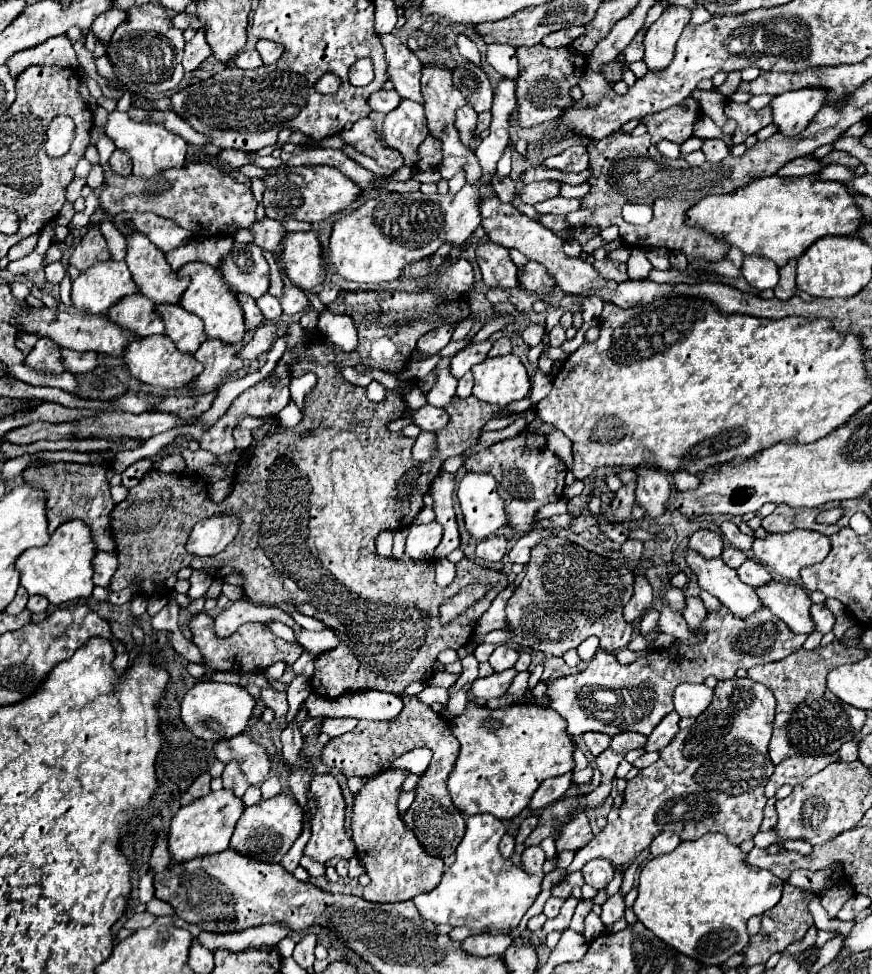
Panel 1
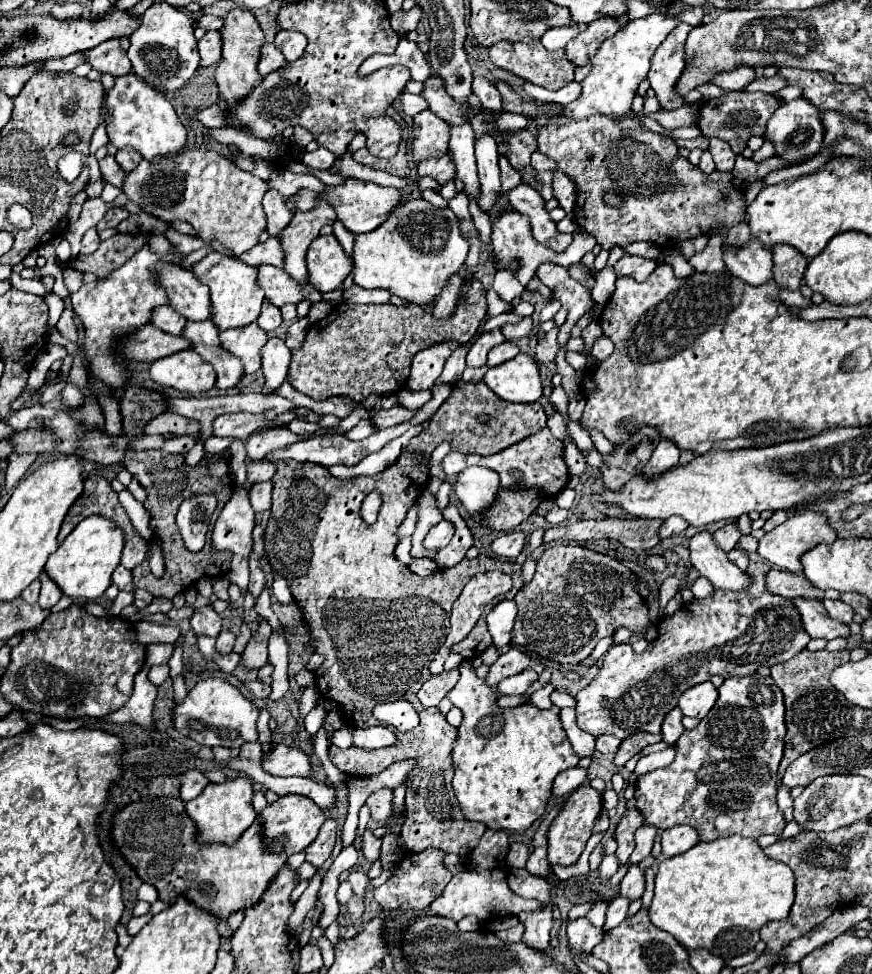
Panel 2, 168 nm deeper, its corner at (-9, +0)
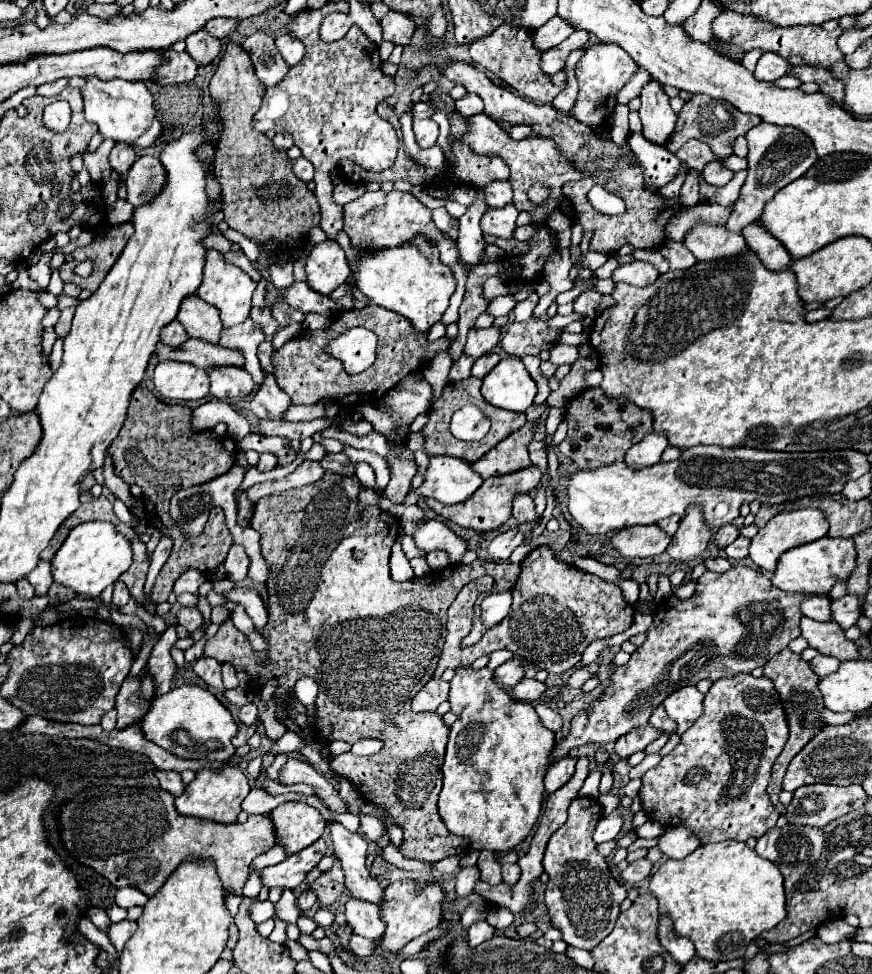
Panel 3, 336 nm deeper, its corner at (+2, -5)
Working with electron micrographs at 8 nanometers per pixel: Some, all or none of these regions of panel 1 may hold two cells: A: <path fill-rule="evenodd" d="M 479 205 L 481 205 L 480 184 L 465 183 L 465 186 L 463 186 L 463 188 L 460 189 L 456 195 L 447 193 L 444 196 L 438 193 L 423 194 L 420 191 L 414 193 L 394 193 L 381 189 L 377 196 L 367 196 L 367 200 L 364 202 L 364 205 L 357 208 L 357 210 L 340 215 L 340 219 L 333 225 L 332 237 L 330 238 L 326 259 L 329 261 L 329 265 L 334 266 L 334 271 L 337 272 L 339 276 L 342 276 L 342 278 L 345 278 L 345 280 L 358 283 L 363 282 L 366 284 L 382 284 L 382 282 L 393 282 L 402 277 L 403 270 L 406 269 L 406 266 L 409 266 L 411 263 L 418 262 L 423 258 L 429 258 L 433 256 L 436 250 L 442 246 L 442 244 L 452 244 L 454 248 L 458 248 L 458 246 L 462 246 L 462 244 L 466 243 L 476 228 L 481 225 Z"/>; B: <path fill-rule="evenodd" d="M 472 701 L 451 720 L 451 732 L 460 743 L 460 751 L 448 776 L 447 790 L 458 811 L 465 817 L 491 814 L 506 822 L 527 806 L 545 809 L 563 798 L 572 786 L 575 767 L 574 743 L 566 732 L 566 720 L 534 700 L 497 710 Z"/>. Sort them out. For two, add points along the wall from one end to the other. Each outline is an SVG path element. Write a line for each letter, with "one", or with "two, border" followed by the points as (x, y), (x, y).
A: one
B: two, border (571, 773), (567, 771), (544, 779), (532, 794), (529, 805)

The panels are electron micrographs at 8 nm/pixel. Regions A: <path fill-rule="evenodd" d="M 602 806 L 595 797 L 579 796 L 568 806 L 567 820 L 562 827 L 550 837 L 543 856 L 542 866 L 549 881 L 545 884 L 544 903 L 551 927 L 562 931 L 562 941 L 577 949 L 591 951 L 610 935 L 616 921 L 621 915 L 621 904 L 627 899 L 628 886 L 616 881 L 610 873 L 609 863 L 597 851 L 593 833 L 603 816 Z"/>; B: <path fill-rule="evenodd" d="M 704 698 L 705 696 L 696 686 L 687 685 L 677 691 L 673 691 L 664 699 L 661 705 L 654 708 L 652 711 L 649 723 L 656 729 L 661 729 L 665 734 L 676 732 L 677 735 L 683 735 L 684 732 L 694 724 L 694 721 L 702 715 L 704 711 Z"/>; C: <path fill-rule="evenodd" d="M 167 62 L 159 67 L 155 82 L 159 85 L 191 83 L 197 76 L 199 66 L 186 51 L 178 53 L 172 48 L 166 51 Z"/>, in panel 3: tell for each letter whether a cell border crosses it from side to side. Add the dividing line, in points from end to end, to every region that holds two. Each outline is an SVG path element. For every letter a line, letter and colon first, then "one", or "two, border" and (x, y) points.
A: one
B: two, border (661, 704), (667, 715), (676, 724), (675, 731)
C: one

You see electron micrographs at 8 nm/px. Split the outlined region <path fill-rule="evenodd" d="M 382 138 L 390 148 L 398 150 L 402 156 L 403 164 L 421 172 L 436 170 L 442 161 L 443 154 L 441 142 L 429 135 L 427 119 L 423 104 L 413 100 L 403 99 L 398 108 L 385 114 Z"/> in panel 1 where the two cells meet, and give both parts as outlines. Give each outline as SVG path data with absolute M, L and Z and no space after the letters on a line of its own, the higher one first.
M403 99L398 108L385 114L382 138L390 148L398 150L403 164L415 168L418 148L429 136L423 104Z
M429 135L419 146L418 157L415 169L421 172L436 170L443 158L441 142Z

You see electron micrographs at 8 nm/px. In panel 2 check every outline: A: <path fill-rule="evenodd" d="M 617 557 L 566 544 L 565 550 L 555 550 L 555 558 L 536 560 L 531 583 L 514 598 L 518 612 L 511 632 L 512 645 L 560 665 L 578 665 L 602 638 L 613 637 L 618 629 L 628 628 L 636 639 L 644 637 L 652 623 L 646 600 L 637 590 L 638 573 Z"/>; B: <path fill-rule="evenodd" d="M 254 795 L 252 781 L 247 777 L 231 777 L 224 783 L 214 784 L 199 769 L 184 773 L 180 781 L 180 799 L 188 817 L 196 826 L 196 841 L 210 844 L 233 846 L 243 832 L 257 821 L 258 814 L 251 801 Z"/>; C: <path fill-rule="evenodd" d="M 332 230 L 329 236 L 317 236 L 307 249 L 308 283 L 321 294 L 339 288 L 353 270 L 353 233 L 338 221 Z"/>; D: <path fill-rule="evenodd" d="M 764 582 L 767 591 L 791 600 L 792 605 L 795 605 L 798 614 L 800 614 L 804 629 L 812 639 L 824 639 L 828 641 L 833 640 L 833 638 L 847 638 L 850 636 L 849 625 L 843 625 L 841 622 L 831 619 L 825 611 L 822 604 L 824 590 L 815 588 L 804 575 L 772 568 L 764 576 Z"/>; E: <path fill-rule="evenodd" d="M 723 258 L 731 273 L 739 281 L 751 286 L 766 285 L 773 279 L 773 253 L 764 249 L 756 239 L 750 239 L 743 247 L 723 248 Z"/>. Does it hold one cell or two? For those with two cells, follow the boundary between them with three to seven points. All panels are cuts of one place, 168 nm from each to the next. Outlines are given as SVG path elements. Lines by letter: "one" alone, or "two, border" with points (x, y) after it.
A: one
B: two, border (210, 781), (195, 797), (184, 803)
C: two, border (333, 233), (342, 249), (351, 257)
D: two, border (790, 599), (801, 595), (817, 597), (821, 601)
E: one

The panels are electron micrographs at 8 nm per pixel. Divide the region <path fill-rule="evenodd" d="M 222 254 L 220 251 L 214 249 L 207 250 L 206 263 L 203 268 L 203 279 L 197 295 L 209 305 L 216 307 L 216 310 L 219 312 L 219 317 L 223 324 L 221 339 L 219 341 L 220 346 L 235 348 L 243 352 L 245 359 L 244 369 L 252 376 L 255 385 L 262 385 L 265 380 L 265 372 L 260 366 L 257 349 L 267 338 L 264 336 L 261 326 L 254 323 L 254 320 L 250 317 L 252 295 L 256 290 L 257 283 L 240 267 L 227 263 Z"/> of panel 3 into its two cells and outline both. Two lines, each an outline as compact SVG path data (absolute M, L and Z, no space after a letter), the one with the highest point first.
M214 249L207 250L206 263L203 268L203 279L197 295L209 305L216 307L223 327L232 327L232 325L242 323L242 321L245 321L250 316L252 295L256 290L257 283L240 267L227 263L222 254Z
M248 316L248 319L232 325L223 327L219 344L221 347L235 348L243 352L245 359L244 369L252 376L255 385L262 385L265 380L265 372L260 366L257 357L258 346L267 340L259 324Z

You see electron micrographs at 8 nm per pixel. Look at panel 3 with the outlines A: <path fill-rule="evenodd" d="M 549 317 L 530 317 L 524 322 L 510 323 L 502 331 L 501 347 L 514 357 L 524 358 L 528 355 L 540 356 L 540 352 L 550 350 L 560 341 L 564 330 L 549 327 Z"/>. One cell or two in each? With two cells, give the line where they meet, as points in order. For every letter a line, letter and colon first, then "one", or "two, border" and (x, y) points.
A: one

